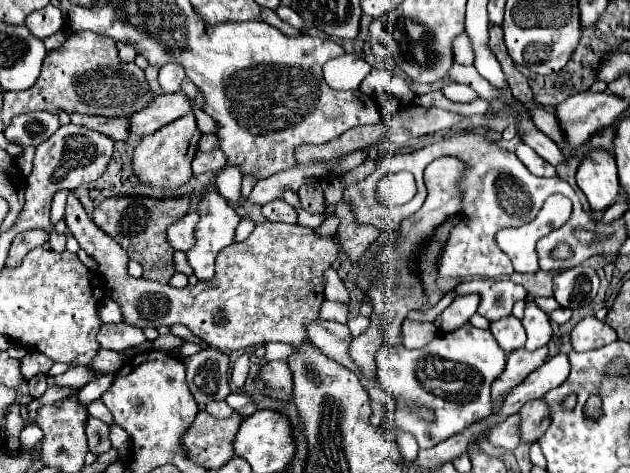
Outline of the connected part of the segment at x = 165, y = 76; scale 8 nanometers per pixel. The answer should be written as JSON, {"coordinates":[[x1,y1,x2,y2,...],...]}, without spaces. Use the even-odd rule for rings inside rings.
{"coordinates":[[168,63,160,69,158,79,162,83,164,93,176,93,180,89,180,83,184,77,186,77,186,73,184,73,184,67,180,63]]}

